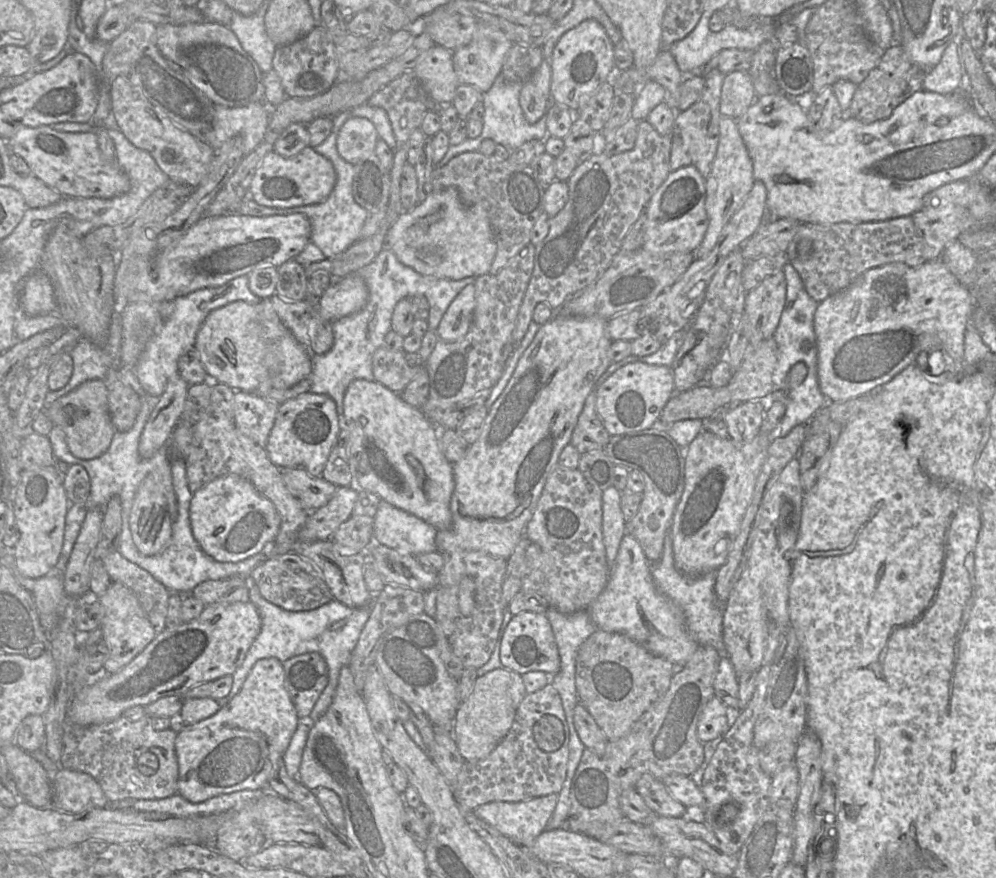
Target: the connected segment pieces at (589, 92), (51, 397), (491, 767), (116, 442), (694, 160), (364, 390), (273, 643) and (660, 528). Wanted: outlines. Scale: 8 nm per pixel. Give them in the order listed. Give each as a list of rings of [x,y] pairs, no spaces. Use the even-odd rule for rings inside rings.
[[[585,20],[560,37],[552,51],[550,65],[550,97],[556,105],[565,105],[571,111],[578,111],[607,81],[615,67],[614,46],[599,22]]]
[[[81,337],[69,352],[73,360],[73,373],[69,382],[61,389],[49,391],[45,397],[44,409],[59,398],[72,392],[90,380],[103,380],[113,359],[103,349],[85,337]]]
[[[552,684],[527,693],[519,704],[506,736],[486,757],[467,761],[452,785],[460,807],[475,810],[494,801],[518,802],[558,793],[569,756],[569,728],[561,697]]]
[[[151,395],[144,398],[145,400],[143,402],[142,409],[136,418],[134,426],[126,432],[115,431],[110,447],[100,457],[91,460],[81,460],[73,456],[68,448],[66,437],[62,428],[57,425],[53,426],[51,432],[47,436],[51,443],[53,454],[58,462],[63,462],[67,465],[79,464],[88,472],[91,484],[90,496],[86,503],[88,508],[103,509],[112,497],[118,497],[120,499],[121,517],[123,517],[124,523],[125,520],[128,520],[127,546],[132,545],[138,554],[139,551],[133,541],[129,521],[136,493],[145,478],[152,477],[161,484],[167,496],[169,510],[174,519],[177,514],[176,497],[172,486],[172,456],[170,455],[168,447],[160,448],[151,458],[148,459],[141,458],[138,452],[139,439],[145,423],[159,400],[158,397]]]
[[[712,69],[703,76],[705,86],[700,98],[688,109],[678,111],[676,114],[670,135],[670,167],[676,170],[684,166],[694,166],[704,178],[707,178],[711,172],[719,142],[720,99],[725,74],[718,69]]]
[[[356,379],[346,389],[343,410],[348,428],[348,463],[352,475],[364,490],[378,495],[391,505],[408,512],[436,530],[445,530],[452,525],[450,510],[455,483],[453,464],[441,451],[435,426],[420,408],[406,403],[395,393],[376,381]]]
[[[250,575],[246,576],[245,580],[249,588],[249,601],[256,606],[261,617],[261,630],[247,652],[242,665],[232,674],[233,684],[229,695],[217,701],[224,704],[234,697],[241,689],[254,664],[260,659],[272,657],[284,662],[297,655],[318,652],[324,657],[328,667],[328,684],[309,716],[308,720],[314,722],[327,711],[332,703],[340,671],[350,663],[352,652],[371,615],[371,604],[360,608],[350,608],[337,599],[333,599],[313,610],[288,611],[266,601]]]
[[[649,428],[629,434],[610,435],[602,451],[615,464],[639,472],[645,483],[642,501],[634,518],[626,522],[626,533],[641,545],[647,559],[654,563],[663,552],[673,514],[685,488],[685,458],[681,447],[663,430]]]

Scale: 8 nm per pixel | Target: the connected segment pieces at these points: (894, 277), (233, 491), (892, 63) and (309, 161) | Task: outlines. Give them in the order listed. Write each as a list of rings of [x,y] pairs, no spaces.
[[[940,259],[927,260],[917,267],[911,267],[900,262],[893,262],[865,271],[847,288],[819,302],[814,314],[813,325],[818,351],[817,377],[821,392],[830,402],[846,402],[848,399],[868,394],[891,381],[908,366],[916,364],[918,355],[923,351],[931,353],[927,360],[930,360],[933,356],[940,356],[941,353],[949,355],[955,362],[955,367],[960,367],[962,372],[967,367],[964,360],[964,340],[967,327],[971,326],[970,319],[973,309],[974,301],[971,291],[949,271]]]
[[[237,475],[219,477],[192,494],[189,519],[201,549],[219,562],[239,562],[270,546],[281,519],[274,504],[247,479]]]
[[[893,43],[885,50],[879,64],[872,69],[868,76],[858,85],[846,114],[864,123],[872,123],[888,118],[899,104],[916,91],[922,89],[924,73],[921,67],[908,57],[900,43]]]
[[[308,145],[294,157],[283,157],[275,150],[263,158],[256,170],[248,190],[248,198],[256,203],[274,207],[290,208],[323,202],[336,183],[336,172],[332,162]]]

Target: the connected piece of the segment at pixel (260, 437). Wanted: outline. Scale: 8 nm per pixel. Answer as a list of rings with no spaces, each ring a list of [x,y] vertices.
[[[235,391],[233,411],[237,430],[265,449],[279,405],[255,393]]]

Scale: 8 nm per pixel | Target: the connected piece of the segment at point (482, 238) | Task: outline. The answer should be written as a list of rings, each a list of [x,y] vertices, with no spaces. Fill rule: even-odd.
[[[454,187],[433,191],[413,209],[403,211],[389,229],[385,246],[416,272],[453,280],[488,273],[496,252],[486,210],[481,205],[463,203]]]

